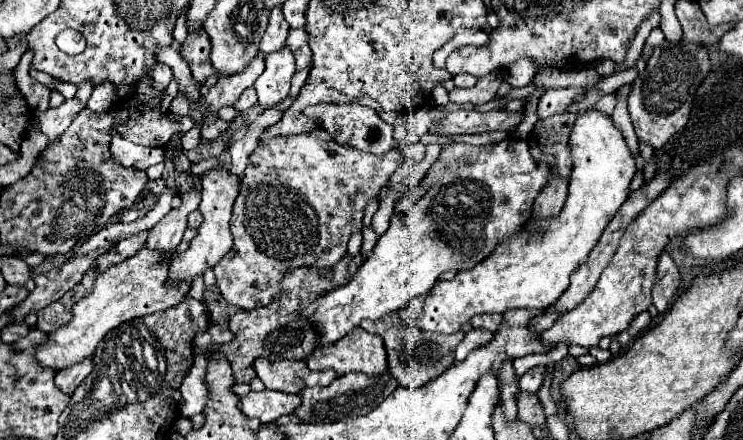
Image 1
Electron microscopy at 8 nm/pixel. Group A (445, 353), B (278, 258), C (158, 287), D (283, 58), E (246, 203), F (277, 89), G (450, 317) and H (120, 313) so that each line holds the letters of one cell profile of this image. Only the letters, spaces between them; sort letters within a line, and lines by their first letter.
A
B E
C H
D F
G

